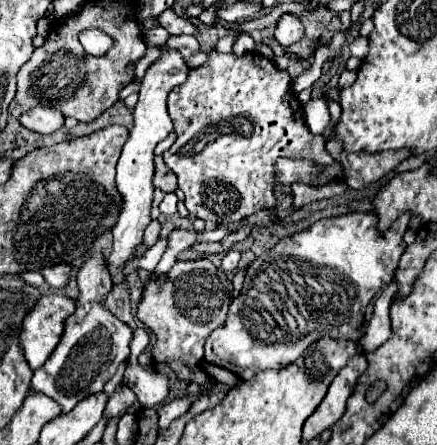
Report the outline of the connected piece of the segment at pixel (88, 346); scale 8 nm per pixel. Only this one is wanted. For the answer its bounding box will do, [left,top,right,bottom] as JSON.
[30,252,132,412]

